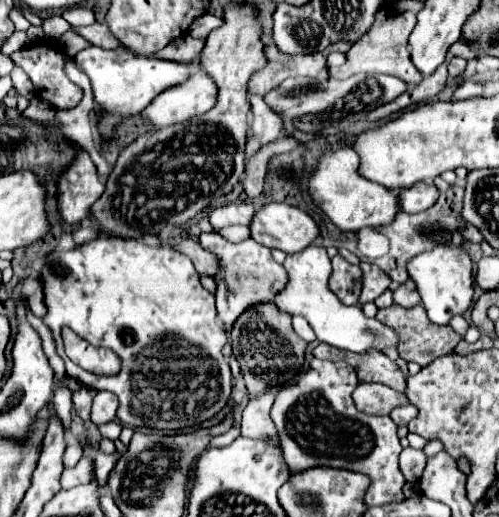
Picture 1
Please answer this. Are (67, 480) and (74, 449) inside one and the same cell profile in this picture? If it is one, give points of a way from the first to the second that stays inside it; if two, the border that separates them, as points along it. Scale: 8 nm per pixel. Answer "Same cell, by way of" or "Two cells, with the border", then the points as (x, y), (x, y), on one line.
Two cells, with the border (65, 469), (75, 467), (78, 464), (78, 461), (80, 461), (80, 459), (83, 456)

